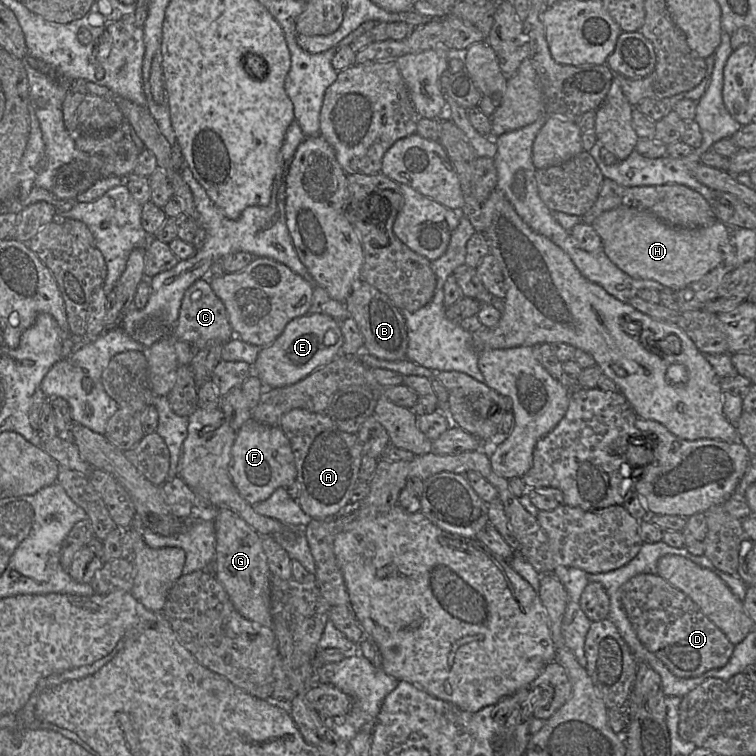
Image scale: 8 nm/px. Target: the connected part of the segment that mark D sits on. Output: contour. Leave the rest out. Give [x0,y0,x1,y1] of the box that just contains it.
[620,574,735,677]

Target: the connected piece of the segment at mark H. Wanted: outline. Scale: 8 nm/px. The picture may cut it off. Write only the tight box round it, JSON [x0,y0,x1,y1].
[591,206,735,291]

